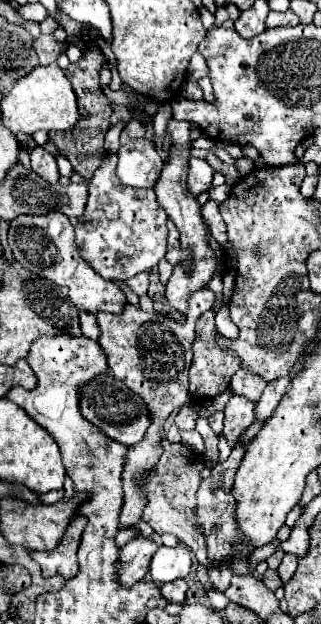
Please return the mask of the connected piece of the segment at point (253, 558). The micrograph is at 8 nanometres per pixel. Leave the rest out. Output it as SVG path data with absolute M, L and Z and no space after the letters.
M267 544L261 548L256 548L249 558L250 572L254 573L256 566L261 561L266 561L273 552L277 550L277 547L272 544Z

